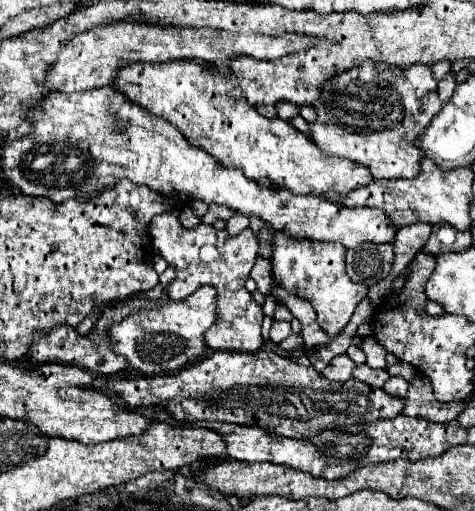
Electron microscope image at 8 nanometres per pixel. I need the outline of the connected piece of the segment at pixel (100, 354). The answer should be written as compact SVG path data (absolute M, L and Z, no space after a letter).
M131 301L131 303L123 303L123 305L117 305L117 307L105 307L103 313L99 315L99 319L95 321L95 327L91 329L89 335L85 337L79 337L75 333L73 327L69 325L59 325L57 329L51 329L47 335L37 335L33 345L31 345L31 353L29 353L29 363L31 365L41 365L41 363L67 363L67 365L77 365L85 371L93 371L97 375L115 375L121 371L121 361L125 361L121 355L115 355L111 351L111 345L109 345L109 339L107 339L107 329L113 325L113 323L119 323L125 315L133 313L137 307L153 307L155 303L153 301Z

